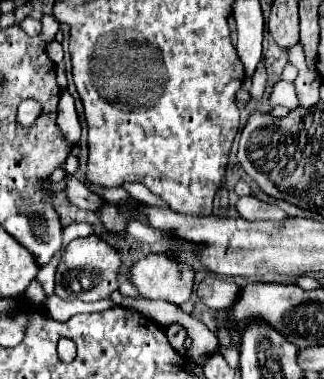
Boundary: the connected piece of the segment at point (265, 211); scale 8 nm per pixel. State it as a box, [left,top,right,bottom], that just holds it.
[235,196,287,220]

